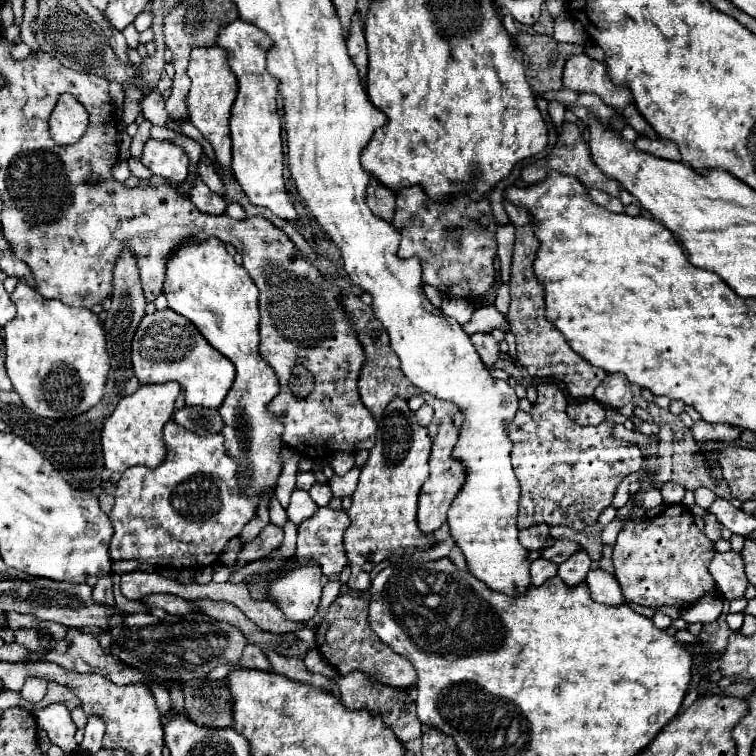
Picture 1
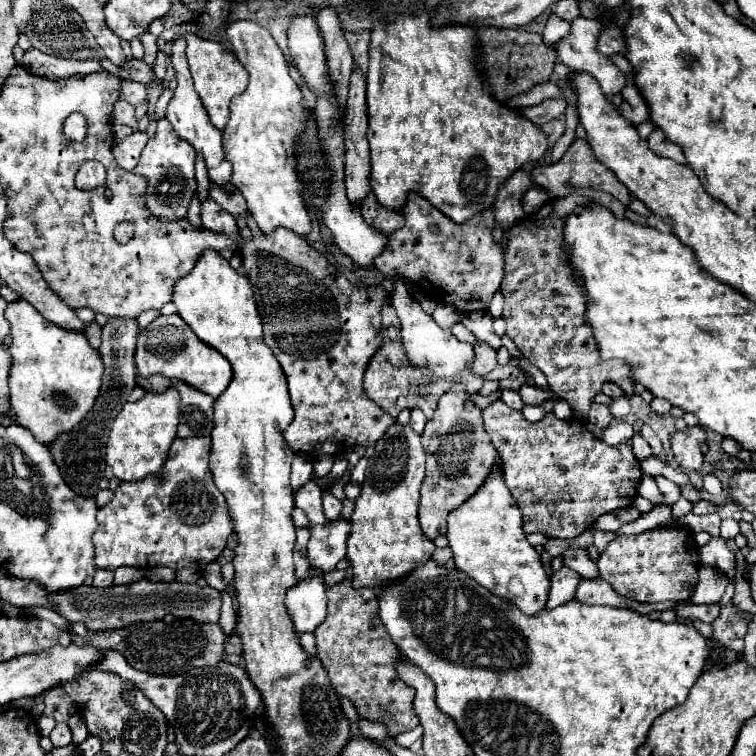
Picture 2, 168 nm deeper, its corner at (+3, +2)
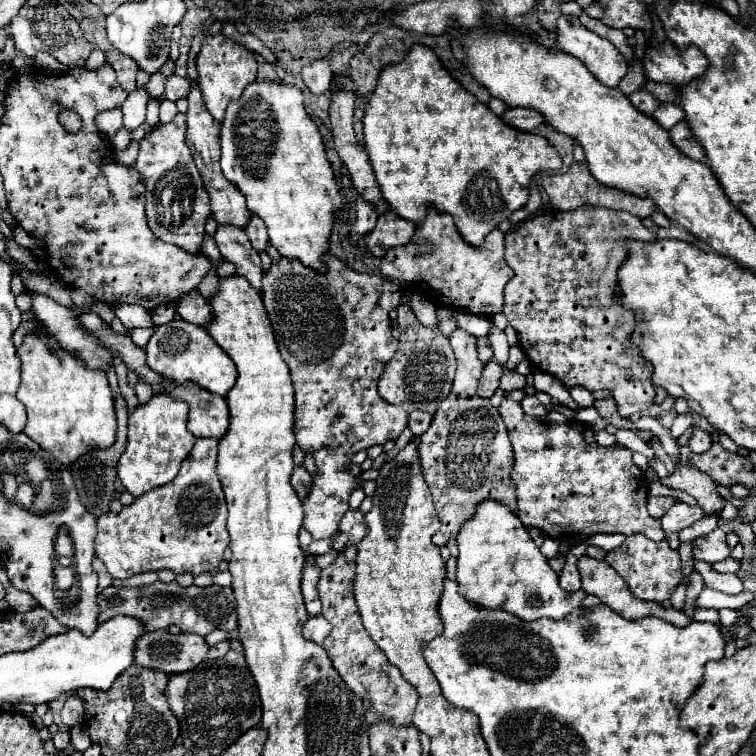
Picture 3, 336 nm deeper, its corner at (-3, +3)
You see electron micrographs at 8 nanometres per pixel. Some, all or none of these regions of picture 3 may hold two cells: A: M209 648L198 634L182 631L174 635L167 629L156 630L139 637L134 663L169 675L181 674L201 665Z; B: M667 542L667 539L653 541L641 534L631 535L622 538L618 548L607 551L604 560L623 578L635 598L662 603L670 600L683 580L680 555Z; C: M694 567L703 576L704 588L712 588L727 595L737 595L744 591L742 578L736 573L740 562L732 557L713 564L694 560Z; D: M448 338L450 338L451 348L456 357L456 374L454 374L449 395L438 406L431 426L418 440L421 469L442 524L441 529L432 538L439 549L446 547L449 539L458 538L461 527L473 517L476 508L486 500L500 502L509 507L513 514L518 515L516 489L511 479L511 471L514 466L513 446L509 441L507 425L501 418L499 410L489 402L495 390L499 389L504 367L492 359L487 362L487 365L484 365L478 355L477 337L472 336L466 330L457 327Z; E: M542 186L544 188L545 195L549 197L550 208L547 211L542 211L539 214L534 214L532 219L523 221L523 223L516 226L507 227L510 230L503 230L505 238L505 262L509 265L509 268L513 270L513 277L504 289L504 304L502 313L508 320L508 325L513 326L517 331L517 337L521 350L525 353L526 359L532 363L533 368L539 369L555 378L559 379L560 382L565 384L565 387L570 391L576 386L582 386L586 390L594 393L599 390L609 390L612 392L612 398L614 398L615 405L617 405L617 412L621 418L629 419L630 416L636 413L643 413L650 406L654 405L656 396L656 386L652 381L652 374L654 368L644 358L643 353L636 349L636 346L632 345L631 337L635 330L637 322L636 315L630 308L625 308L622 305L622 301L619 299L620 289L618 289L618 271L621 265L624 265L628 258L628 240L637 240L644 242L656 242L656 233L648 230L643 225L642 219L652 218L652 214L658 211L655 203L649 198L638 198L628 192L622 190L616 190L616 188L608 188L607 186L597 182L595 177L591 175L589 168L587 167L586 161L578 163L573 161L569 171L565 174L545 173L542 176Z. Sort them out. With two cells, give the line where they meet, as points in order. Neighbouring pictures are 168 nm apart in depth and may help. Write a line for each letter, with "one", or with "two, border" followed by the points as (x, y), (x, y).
A: one
B: one
C: two, border (712, 564), (711, 566), (716, 571), (736, 573)
D: two, border (484, 365), (477, 383), (477, 393), (481, 397), (488, 399)
E: two, border (550, 208), (567, 210), (585, 205), (602, 206), (625, 210), (642, 218)

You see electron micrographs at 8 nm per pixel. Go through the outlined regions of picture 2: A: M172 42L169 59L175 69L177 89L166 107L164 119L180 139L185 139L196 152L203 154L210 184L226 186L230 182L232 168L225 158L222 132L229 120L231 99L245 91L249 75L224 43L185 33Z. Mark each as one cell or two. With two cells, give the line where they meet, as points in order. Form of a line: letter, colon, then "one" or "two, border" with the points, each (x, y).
A: two, border (186, 34), (185, 59), (194, 91), (210, 122), (222, 131)

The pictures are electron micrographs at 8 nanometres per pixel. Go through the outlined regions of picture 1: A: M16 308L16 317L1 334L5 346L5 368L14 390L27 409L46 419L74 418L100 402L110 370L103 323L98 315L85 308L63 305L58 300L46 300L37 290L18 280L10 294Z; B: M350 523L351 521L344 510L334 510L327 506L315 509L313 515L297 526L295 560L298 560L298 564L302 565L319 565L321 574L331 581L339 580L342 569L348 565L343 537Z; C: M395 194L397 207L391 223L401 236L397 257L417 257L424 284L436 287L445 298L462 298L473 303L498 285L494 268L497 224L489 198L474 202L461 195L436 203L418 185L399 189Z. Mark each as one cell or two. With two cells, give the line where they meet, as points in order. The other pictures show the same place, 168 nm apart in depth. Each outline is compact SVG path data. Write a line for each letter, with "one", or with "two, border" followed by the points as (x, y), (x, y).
A: one
B: one
C: one

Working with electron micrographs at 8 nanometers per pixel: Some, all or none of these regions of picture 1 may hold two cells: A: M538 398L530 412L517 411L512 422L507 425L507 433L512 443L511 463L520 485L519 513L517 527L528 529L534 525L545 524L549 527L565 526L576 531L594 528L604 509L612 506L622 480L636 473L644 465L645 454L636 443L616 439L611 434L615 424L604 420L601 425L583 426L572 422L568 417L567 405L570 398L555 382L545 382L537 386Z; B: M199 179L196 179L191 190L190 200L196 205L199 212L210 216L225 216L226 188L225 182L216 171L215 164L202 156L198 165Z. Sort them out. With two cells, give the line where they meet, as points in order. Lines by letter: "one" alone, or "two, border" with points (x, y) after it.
A: one
B: two, border (199, 177), (212, 191), (224, 198)

